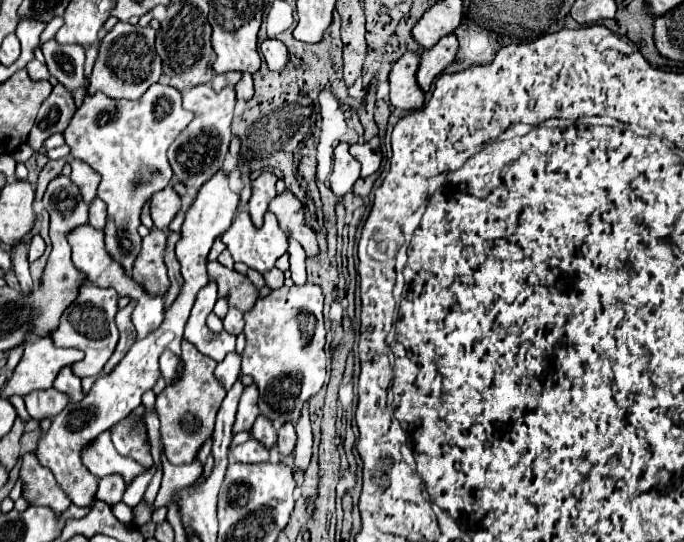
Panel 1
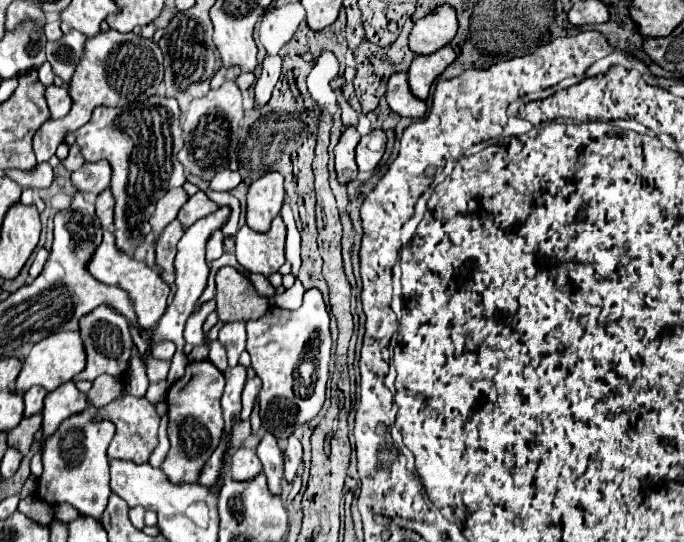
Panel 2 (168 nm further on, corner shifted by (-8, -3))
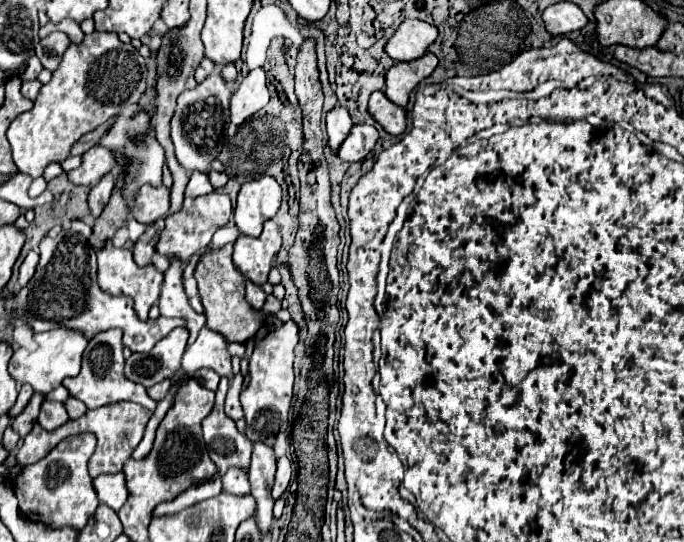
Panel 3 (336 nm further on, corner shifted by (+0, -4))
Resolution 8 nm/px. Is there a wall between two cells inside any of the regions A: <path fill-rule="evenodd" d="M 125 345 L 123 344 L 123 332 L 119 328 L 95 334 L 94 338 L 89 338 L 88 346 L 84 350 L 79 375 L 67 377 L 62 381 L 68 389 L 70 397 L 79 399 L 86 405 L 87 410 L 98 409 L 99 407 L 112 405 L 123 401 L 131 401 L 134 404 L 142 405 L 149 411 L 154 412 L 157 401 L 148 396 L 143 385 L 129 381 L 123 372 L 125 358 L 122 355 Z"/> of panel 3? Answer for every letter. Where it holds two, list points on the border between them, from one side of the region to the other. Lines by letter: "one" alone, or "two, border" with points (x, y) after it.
A: one

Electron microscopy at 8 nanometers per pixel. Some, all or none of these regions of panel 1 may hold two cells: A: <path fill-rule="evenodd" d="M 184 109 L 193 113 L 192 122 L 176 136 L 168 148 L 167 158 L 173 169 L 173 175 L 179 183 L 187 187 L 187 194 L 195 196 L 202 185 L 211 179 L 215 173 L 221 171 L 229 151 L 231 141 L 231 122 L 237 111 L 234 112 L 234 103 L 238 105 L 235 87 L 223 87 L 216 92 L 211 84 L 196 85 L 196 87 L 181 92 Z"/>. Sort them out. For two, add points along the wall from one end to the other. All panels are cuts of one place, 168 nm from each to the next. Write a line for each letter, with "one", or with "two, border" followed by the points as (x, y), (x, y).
A: one

